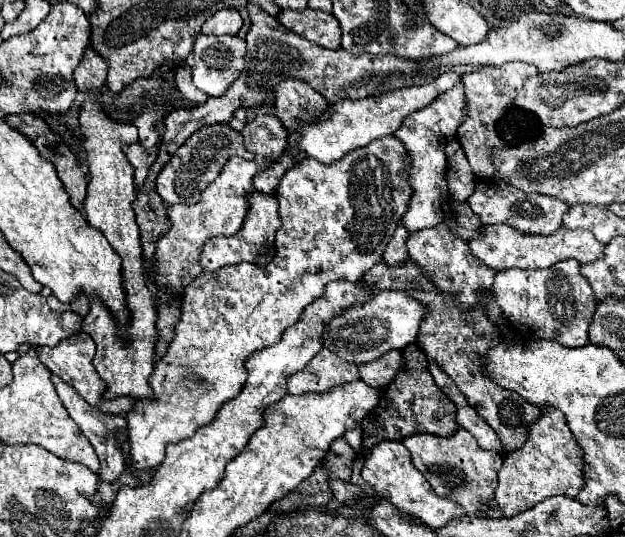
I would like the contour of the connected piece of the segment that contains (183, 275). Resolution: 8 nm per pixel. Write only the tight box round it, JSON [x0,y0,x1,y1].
[145,155,277,299]

